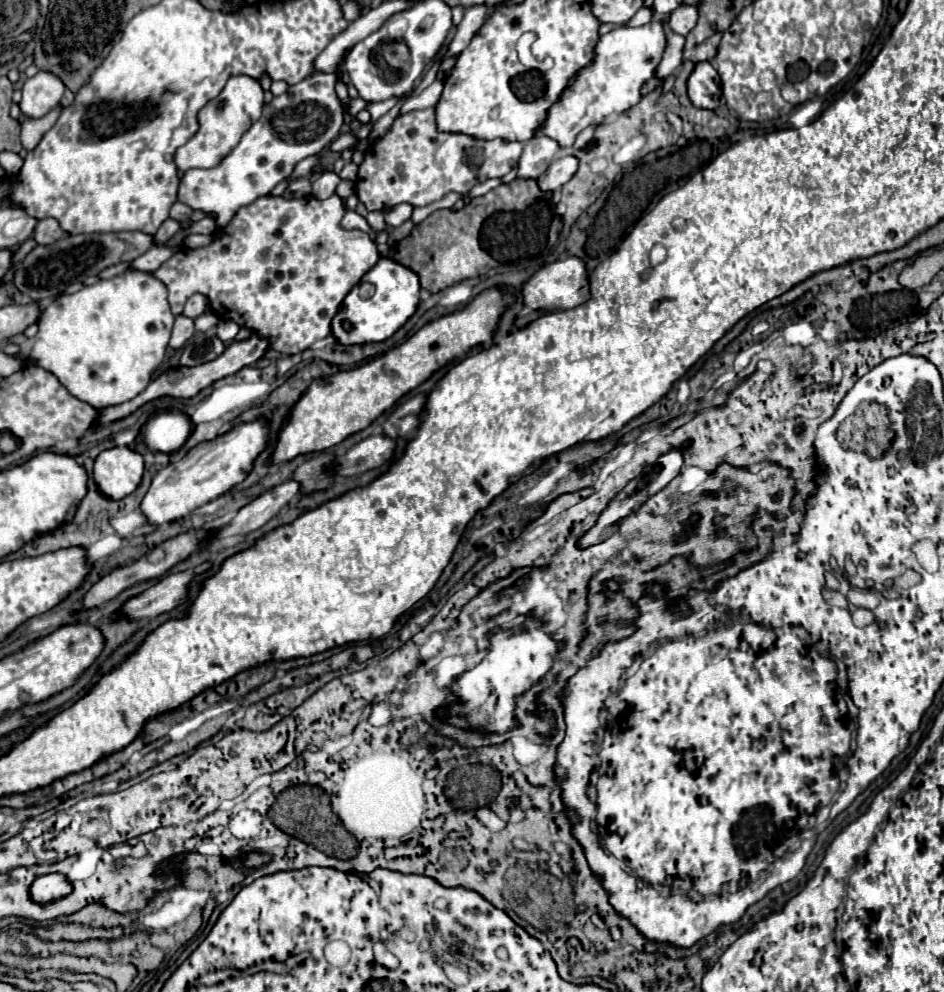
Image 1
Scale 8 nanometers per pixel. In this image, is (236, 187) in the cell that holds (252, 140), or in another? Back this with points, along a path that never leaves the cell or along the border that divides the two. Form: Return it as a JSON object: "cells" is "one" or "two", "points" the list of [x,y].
{"cells":"one","points":[[249,164]]}

